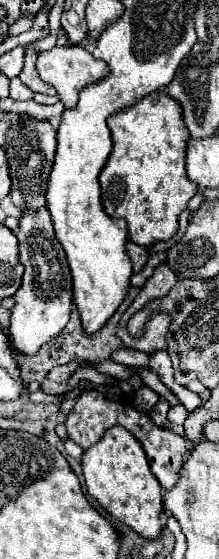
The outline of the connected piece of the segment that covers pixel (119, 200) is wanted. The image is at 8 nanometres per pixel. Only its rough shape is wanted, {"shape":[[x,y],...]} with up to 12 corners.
{"shape":[[164,89],[108,117],[110,217],[168,241],[198,193],[188,129]]}

